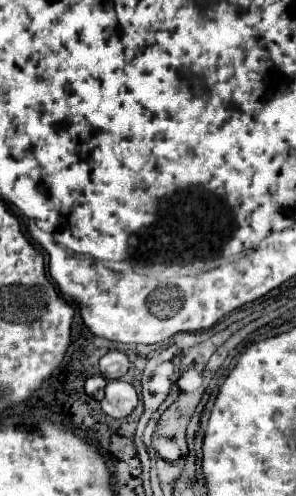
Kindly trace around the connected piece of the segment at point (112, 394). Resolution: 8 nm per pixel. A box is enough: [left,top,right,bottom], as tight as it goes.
[100,380,138,418]

